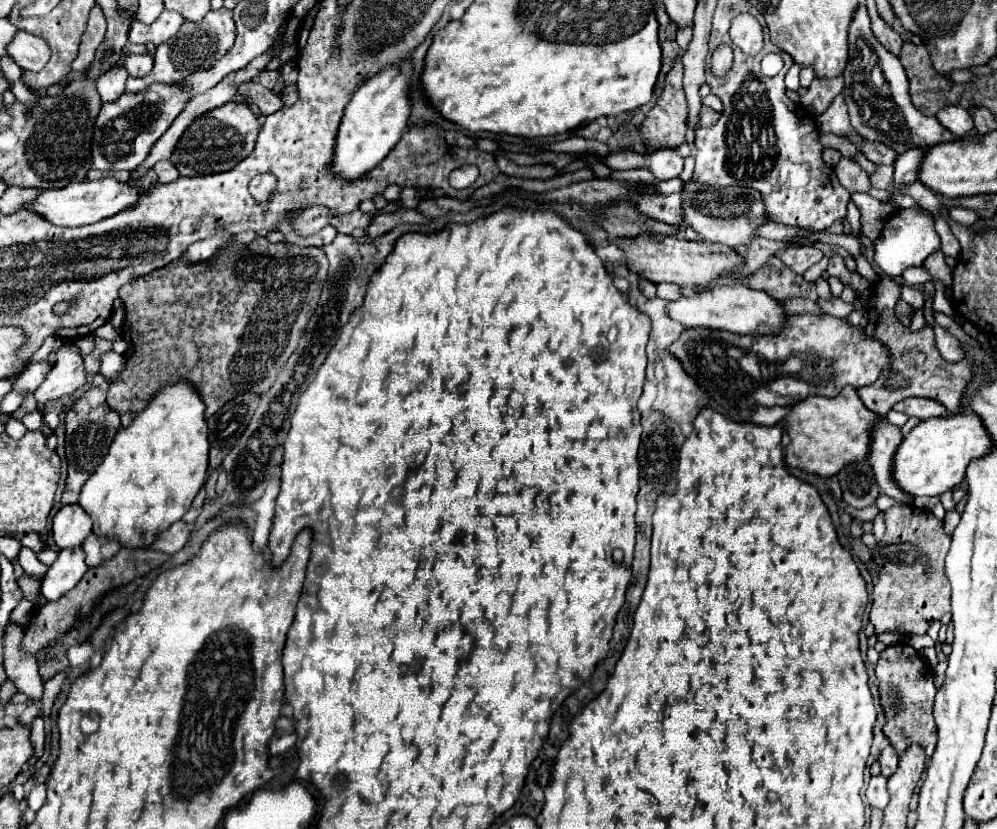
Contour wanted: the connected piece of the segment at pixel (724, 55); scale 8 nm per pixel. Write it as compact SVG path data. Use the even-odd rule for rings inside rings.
M721 45L711 59L713 75L725 75L733 65L733 49L729 45Z

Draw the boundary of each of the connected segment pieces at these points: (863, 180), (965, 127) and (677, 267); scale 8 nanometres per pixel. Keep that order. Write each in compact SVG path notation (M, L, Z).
M841 157L841 161L835 165L835 175L841 181L841 185L847 187L851 193L871 189L869 175L849 157Z
M949 105L945 109L941 109L937 115L937 121L947 127L955 137L961 137L965 133L973 131L973 119L969 115L967 109L959 107L959 105Z
M639 235L637 239L613 239L613 243L623 251L625 263L631 273L637 273L639 277L645 277L653 283L667 281L687 289L709 287L721 271L731 271L743 261L741 255L737 255L733 249L709 241L687 241L665 235Z

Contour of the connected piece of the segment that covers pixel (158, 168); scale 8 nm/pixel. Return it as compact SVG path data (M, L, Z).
M159 161L155 165L155 173L159 177L161 183L167 183L167 181L175 181L179 177L179 171L171 165L171 161Z

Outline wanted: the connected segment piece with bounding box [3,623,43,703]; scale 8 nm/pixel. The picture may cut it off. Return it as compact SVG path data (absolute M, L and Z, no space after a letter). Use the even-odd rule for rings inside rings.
M15 623L5 627L3 635L3 667L9 673L9 679L19 683L19 689L31 697L31 703L39 701L43 695L43 679L37 671L37 659L27 653L19 653L23 629Z

